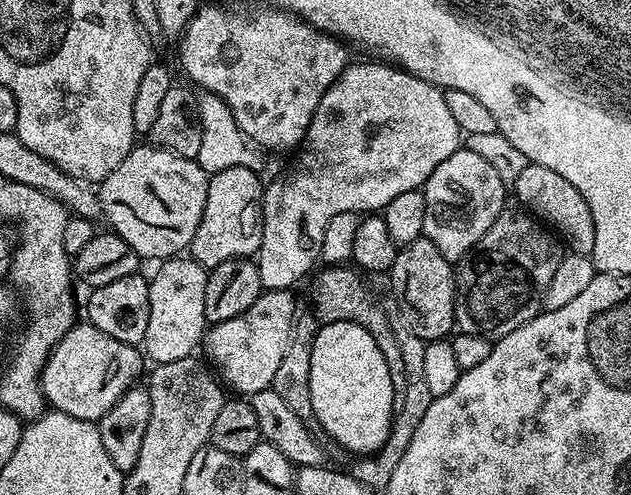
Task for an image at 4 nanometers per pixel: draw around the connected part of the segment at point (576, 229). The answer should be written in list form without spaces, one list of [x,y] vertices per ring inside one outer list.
[[[531,163],[524,168],[522,175],[515,177],[514,185],[516,185],[516,197],[521,201],[519,204],[537,221],[559,234],[563,244],[571,252],[592,254],[596,238],[594,215],[590,215],[590,203],[586,203],[586,199],[582,199],[582,191],[578,191],[578,187],[566,183],[566,179],[562,179],[562,175],[558,175],[555,171],[550,171],[550,167]]]

